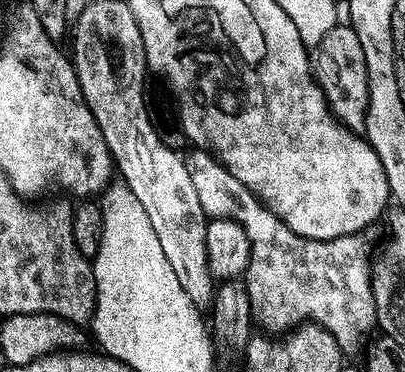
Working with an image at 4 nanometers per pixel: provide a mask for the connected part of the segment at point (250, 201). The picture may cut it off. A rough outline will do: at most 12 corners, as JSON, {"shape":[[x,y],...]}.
{"shape":[[209,152],[184,159],[207,217],[248,234],[270,328],[343,353],[376,324],[363,237],[298,236]]}

